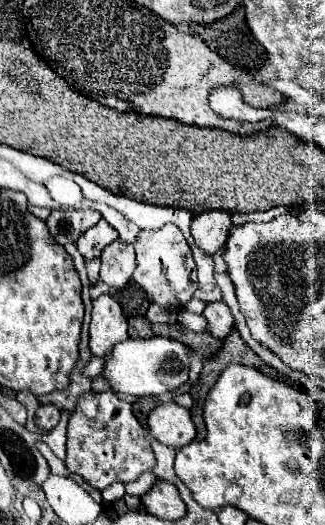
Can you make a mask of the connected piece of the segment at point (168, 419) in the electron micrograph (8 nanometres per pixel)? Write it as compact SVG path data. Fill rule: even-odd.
M167 402L157 406L149 414L149 432L155 440L165 446L173 446L175 450L187 446L195 440L195 424L191 420L191 412L175 402Z

